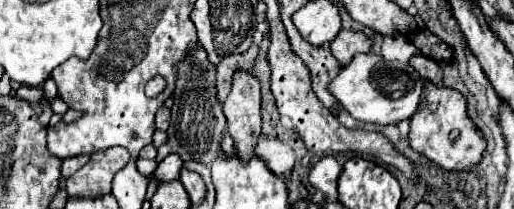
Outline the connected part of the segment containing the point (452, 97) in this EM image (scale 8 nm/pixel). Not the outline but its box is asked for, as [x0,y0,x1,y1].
[410,55,486,171]

